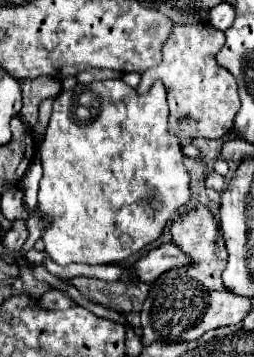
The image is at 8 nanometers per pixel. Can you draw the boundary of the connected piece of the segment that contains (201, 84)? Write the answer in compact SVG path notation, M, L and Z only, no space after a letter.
M206 22L190 26L174 26L170 40L164 46L164 60L154 70L146 70L138 84L138 92L150 90L160 78L168 92L168 126L178 138L222 138L234 126L238 114L238 90L232 74L218 66L216 54L224 44L224 34L210 28Z

